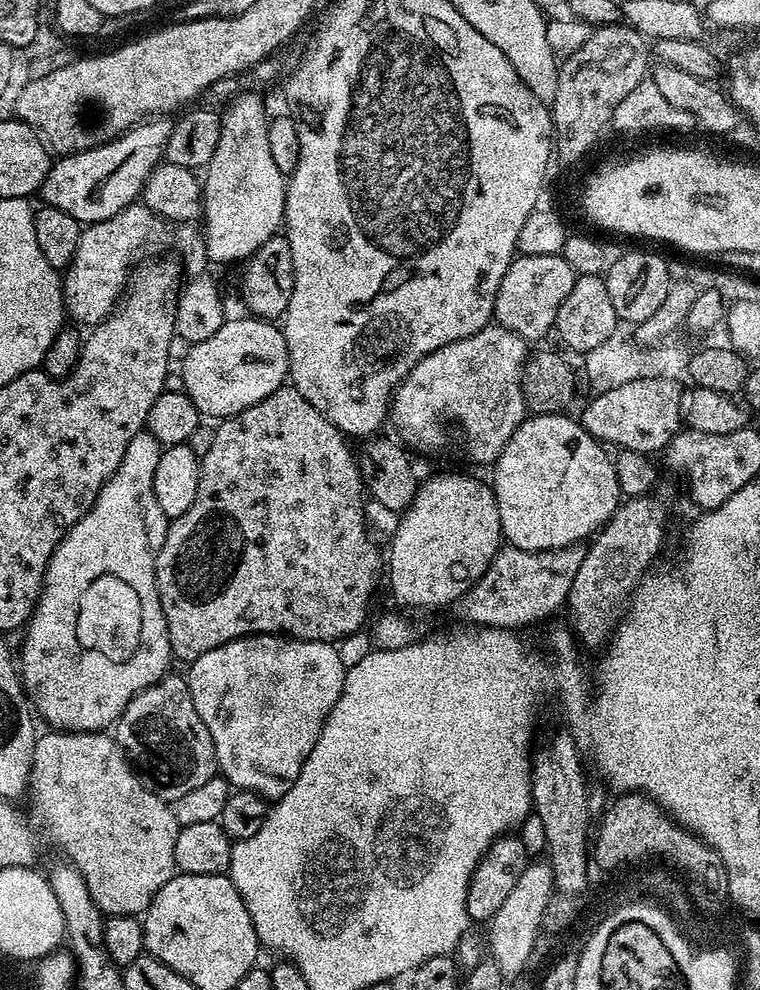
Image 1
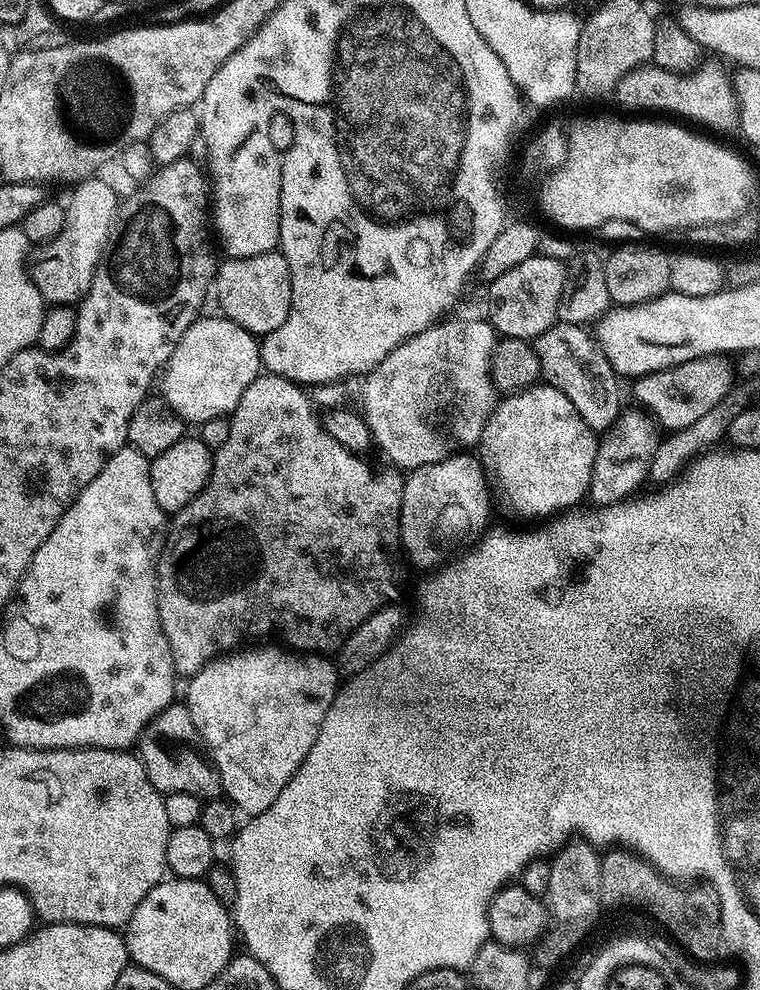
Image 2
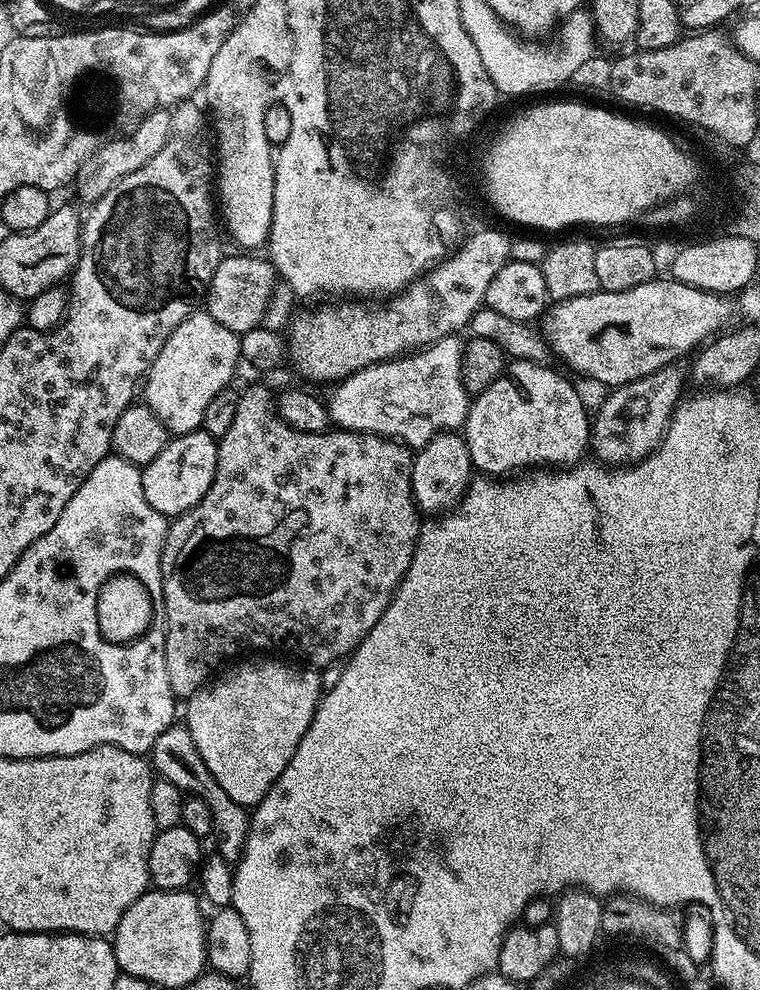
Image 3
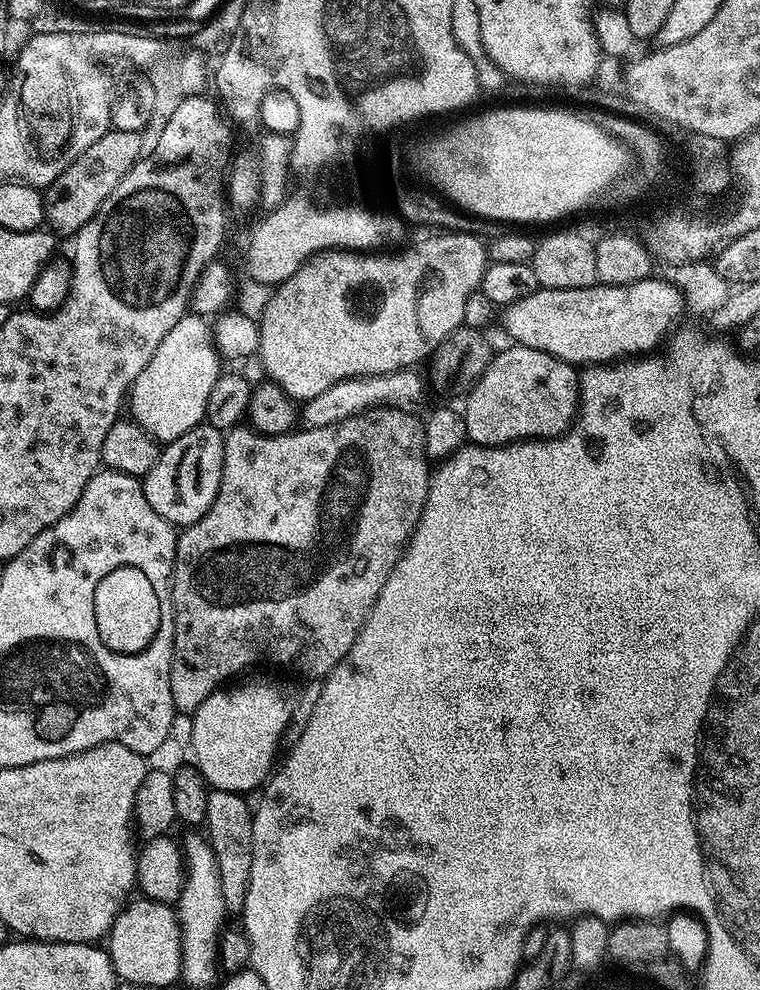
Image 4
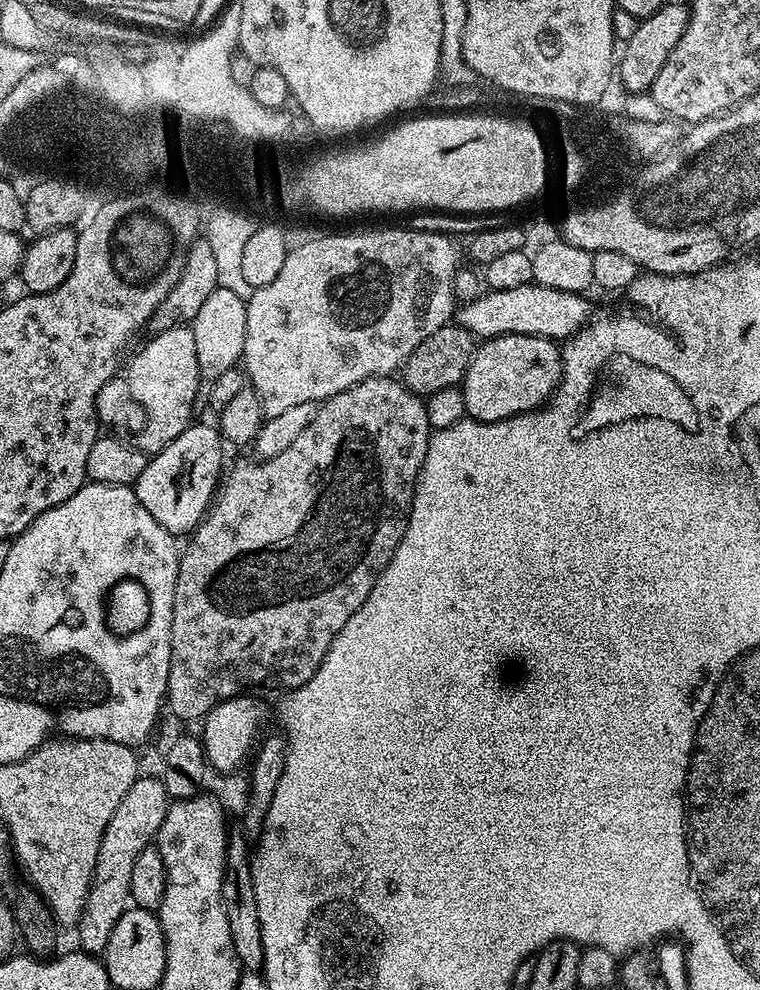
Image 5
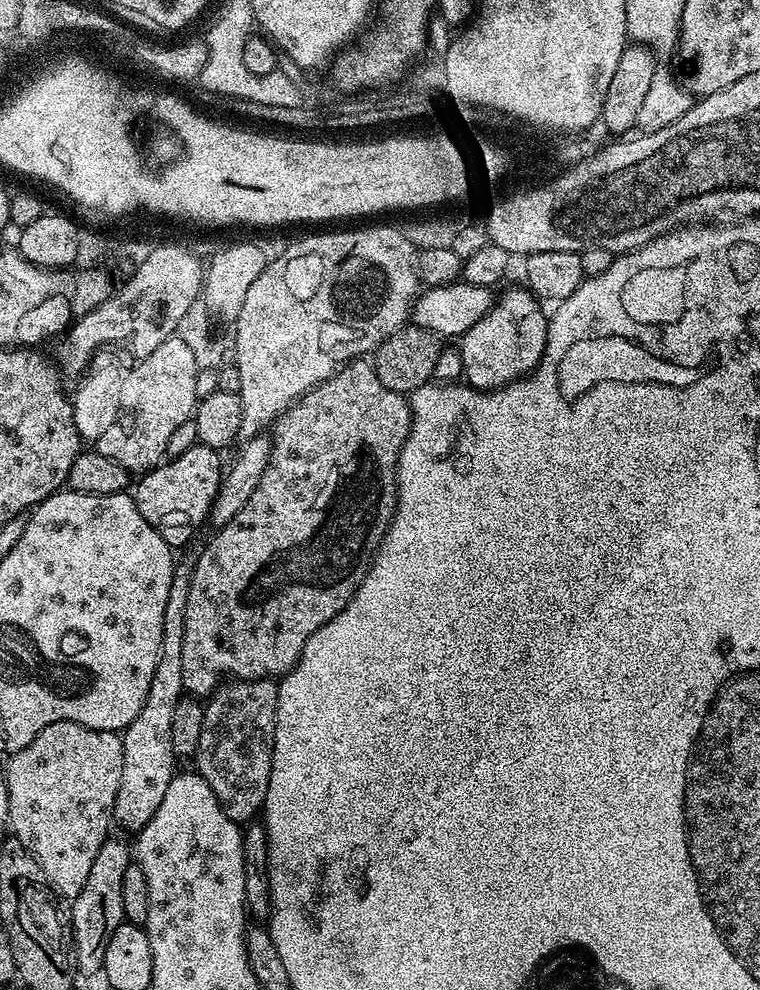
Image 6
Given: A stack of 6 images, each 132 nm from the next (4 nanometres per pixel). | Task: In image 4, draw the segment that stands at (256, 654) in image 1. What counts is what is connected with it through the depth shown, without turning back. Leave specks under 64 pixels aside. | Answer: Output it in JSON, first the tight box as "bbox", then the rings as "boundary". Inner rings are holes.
{"bbox":[191,680,294,794],"boundary":[[[248,680],[245,684],[235,684],[217,688],[210,694],[210,698],[206,698],[206,702],[202,702],[202,706],[196,708],[191,717],[192,752],[196,755],[195,767],[213,789],[249,794],[252,791],[255,793],[277,767],[281,755],[280,740],[282,744],[288,724],[293,719],[294,700],[288,697],[282,685],[272,680]]]}

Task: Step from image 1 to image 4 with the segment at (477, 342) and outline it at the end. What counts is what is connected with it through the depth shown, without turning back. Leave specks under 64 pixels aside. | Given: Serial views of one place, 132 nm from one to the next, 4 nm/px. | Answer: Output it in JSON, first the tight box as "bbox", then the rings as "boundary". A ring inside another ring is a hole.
{"bbox":[302,370,426,428],"boundary":[[[416,370],[387,372],[377,376],[352,376],[348,380],[330,386],[330,390],[322,390],[314,398],[303,401],[302,420],[308,428],[325,428],[331,424],[340,424],[372,408],[398,408],[401,412],[412,412],[420,404],[424,396],[426,380]]]}

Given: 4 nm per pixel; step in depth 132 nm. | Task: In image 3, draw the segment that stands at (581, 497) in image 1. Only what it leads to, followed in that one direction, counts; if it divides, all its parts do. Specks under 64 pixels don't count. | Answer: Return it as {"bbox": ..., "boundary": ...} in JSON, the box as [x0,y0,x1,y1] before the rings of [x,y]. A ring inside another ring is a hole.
{"bbox":[462,359,590,474],"boundary":[[[513,359],[493,384],[475,393],[462,435],[477,473],[512,474],[533,466],[571,466],[585,459],[584,451],[590,448],[590,412],[584,409],[579,390],[562,373],[548,367],[547,363]]]}

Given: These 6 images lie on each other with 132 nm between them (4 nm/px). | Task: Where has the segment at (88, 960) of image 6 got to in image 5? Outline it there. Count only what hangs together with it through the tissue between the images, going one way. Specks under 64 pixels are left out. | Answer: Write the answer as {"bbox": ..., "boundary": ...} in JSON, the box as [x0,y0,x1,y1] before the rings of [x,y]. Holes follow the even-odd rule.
{"bbox":[74,775,170,954],"boundary":[[[137,775],[136,781],[126,790],[122,802],[118,802],[114,814],[110,814],[110,822],[106,822],[106,834],[102,834],[100,853],[92,871],[92,885],[86,898],[86,906],[80,919],[74,925],[79,951],[89,954],[103,953],[106,942],[110,938],[110,930],[114,930],[114,922],[122,918],[122,914],[130,907],[130,874],[134,867],[134,858],[142,854],[155,841],[158,830],[162,826],[162,818],[166,818],[166,810],[170,797],[163,779],[152,776]]]}

